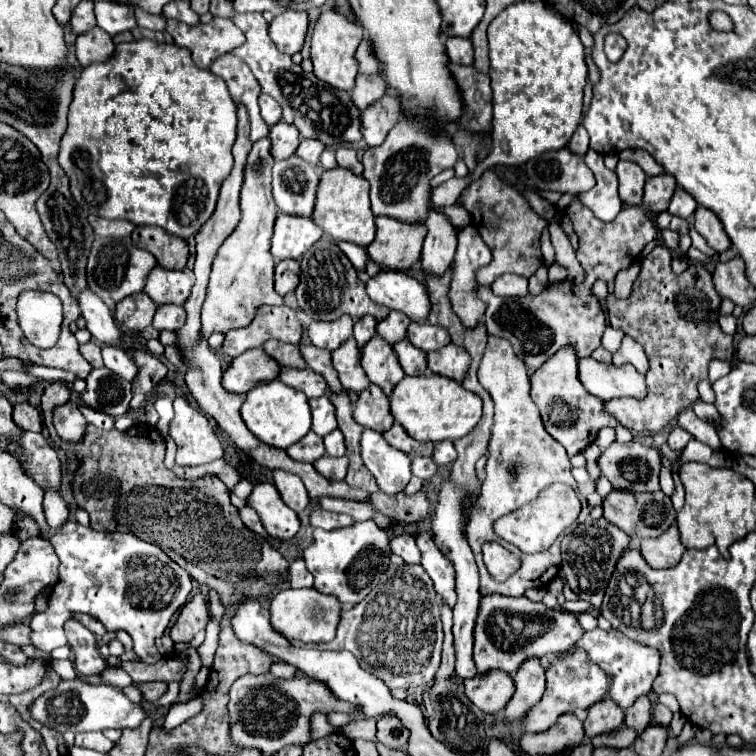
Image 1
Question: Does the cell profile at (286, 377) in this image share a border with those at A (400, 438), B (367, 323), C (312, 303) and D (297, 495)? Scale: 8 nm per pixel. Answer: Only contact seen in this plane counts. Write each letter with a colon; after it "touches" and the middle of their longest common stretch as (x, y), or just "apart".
A: apart
B: apart
C: apart
D: apart

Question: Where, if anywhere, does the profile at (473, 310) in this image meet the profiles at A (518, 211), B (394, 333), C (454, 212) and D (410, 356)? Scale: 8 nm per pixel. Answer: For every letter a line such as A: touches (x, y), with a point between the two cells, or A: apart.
A: touches (487, 246)
B: apart
C: touches (464, 224)
D: apart

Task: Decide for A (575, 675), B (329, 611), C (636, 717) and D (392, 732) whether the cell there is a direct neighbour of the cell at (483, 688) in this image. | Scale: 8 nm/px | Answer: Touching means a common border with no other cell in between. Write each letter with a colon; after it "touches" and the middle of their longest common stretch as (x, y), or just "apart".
A: apart
B: apart
C: apart
D: apart

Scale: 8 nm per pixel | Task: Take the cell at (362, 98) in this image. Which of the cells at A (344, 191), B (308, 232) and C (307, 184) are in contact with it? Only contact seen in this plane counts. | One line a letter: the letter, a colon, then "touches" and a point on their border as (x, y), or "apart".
A: apart
B: apart
C: apart

